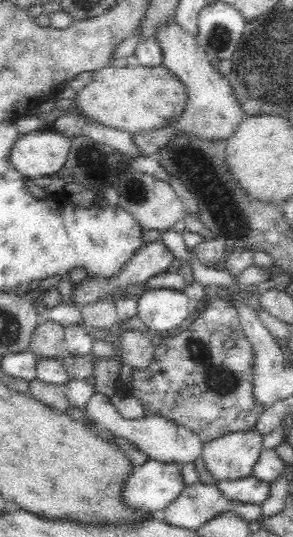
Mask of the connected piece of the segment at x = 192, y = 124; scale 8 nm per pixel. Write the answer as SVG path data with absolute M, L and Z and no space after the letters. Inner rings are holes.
M173 18L156 27L154 38L162 50L162 63L171 74L184 84L186 103L184 111L178 117L178 123L172 127L166 126L159 131L154 129L132 134L135 147L141 156L150 156L166 145L172 133L183 135L196 135L200 139L225 140L236 131L236 128L246 113L240 109L240 104L232 92L232 86L227 77L222 76L206 55L204 48L196 41L196 36L184 31L184 28Z

